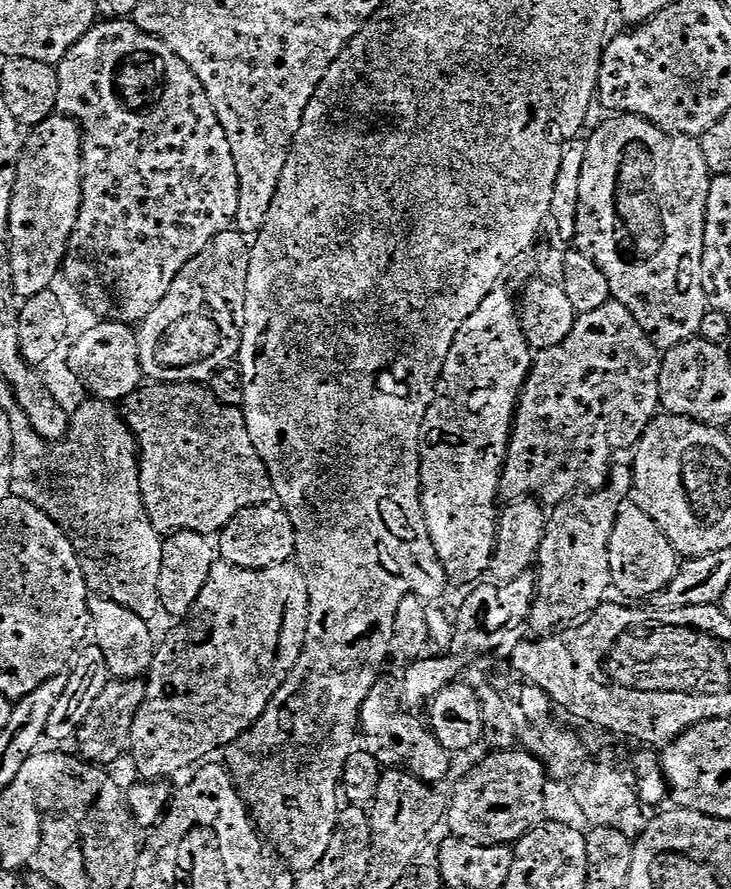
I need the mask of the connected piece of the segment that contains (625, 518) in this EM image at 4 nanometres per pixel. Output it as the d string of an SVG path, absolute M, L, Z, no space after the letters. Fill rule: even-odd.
M621 511L616 518L614 560L619 571L620 568L624 571L626 591L637 592L640 596L655 597L663 592L680 572L682 560L676 557L676 548L668 541L667 534L656 525L657 517L652 516L647 516L644 512Z

